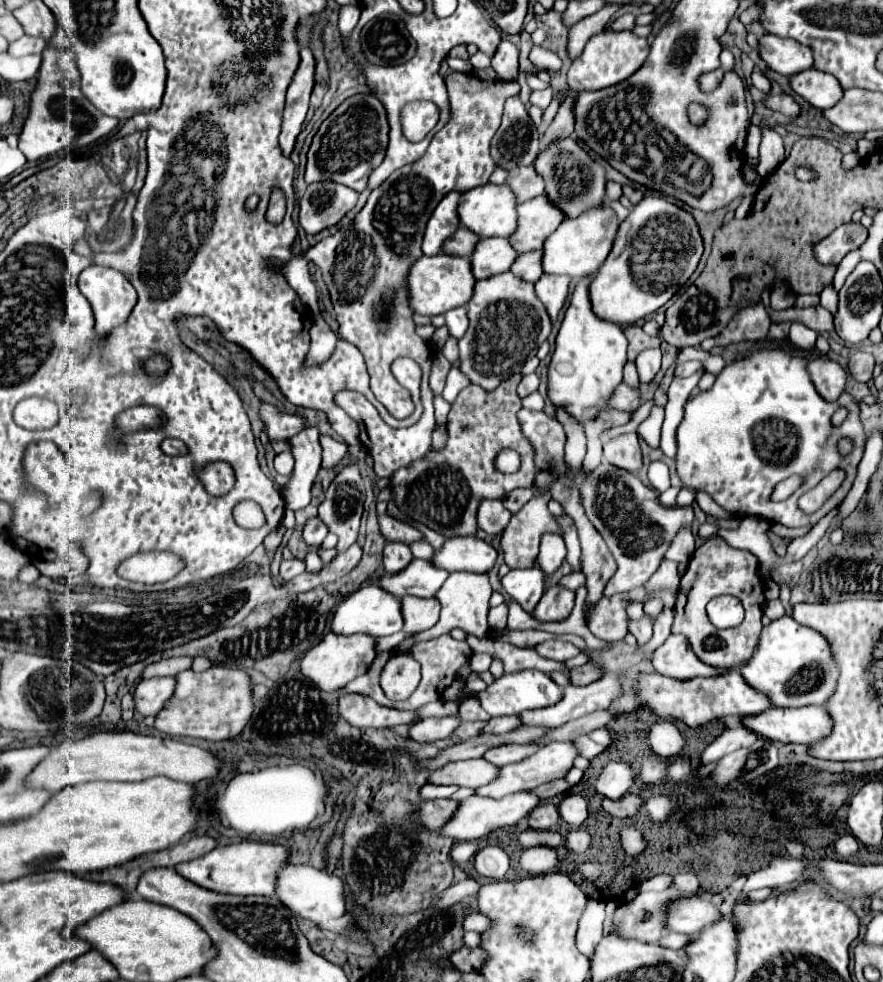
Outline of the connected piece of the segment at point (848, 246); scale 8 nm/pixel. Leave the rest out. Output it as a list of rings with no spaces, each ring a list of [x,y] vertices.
[[[843,224],[815,246],[815,256],[821,264],[839,264],[843,256],[857,250],[867,238],[867,228],[861,224]]]

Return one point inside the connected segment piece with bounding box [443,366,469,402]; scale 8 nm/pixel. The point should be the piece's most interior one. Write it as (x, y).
(456, 380)

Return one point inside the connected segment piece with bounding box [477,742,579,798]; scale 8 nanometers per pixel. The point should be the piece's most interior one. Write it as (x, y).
(553, 761)

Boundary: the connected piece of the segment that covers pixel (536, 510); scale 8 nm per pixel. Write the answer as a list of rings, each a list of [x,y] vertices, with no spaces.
[[[533,498],[533,502],[527,502],[517,514],[513,514],[503,530],[501,546],[505,564],[509,568],[531,568],[539,554],[539,538],[545,532],[561,534],[547,510],[545,498]]]

